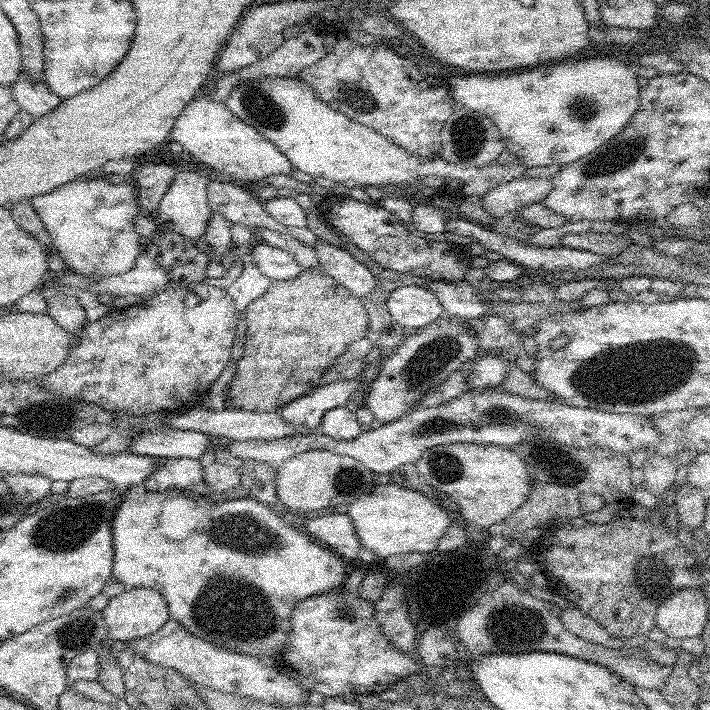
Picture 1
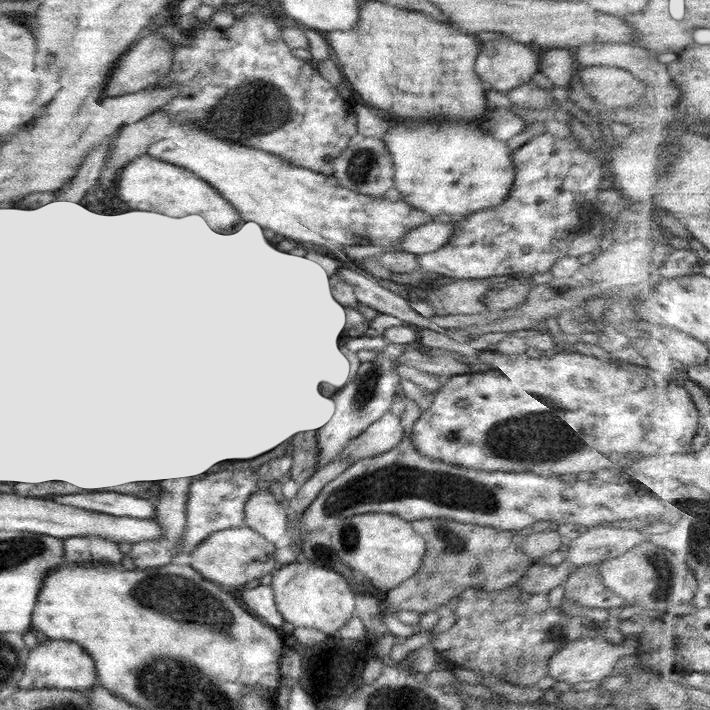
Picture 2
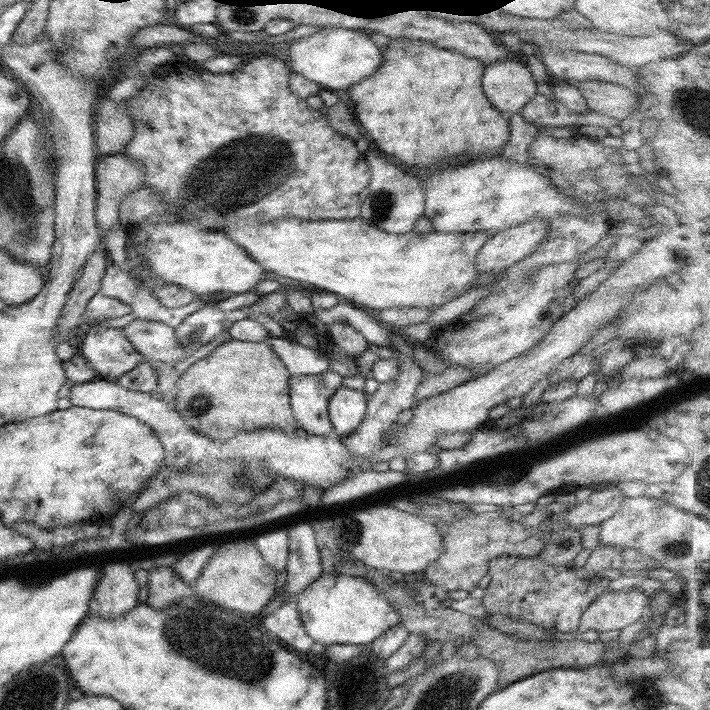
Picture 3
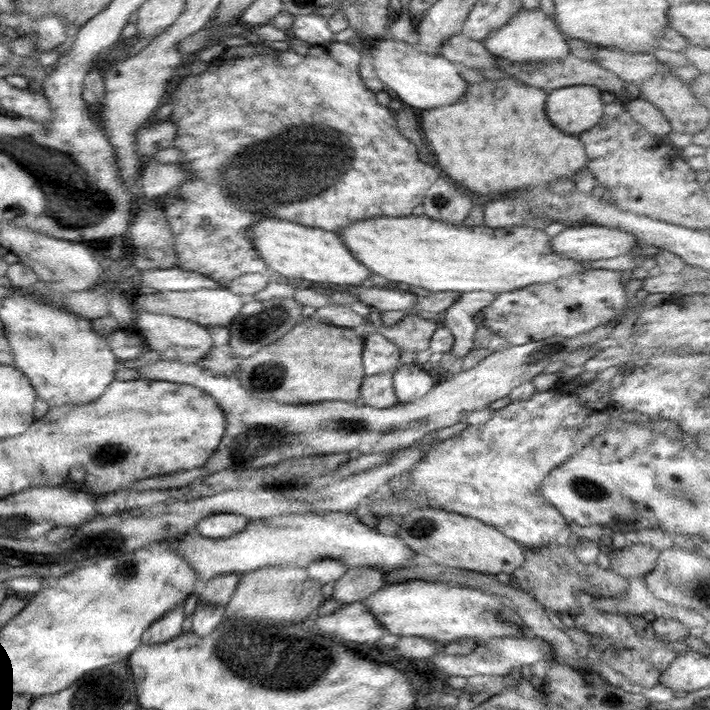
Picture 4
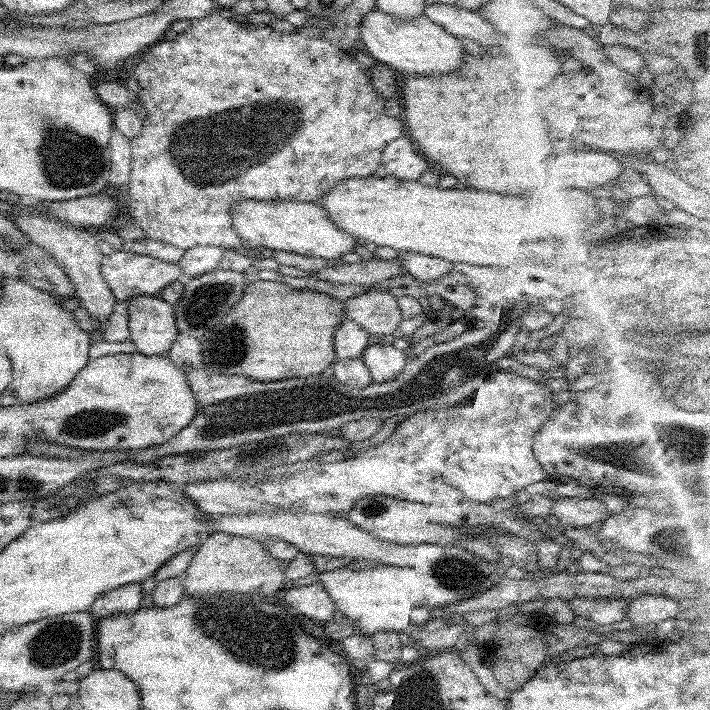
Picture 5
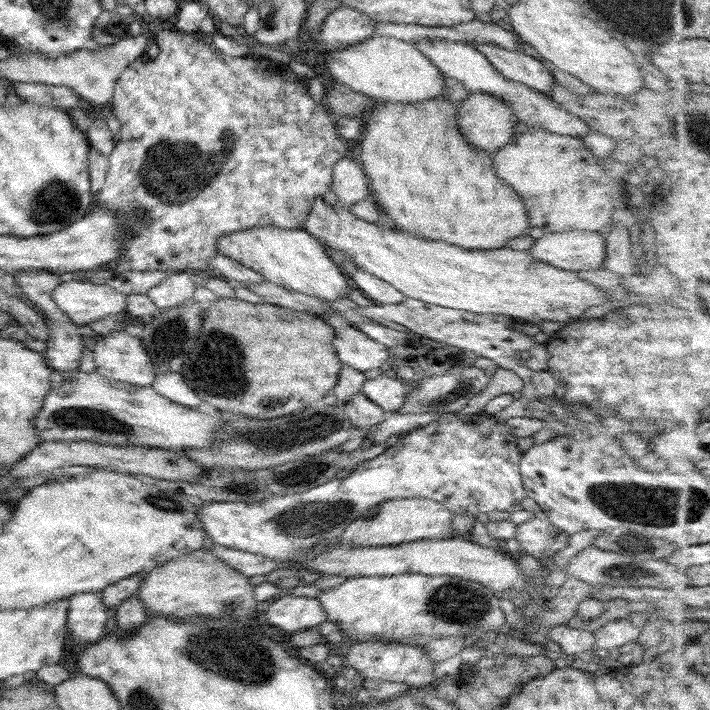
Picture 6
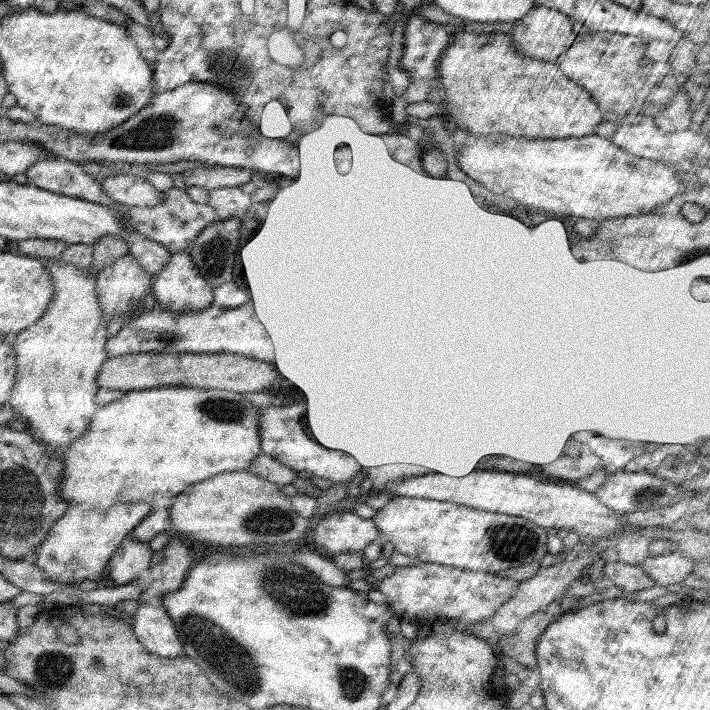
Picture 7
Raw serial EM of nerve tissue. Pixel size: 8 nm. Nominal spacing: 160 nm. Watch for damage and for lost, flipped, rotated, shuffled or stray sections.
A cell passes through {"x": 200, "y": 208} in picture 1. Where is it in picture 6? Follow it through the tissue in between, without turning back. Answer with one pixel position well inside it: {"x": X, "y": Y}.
{"x": 120, "y": 360}

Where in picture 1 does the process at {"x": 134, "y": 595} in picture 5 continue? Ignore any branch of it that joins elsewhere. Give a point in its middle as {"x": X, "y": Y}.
{"x": 171, "y": 474}

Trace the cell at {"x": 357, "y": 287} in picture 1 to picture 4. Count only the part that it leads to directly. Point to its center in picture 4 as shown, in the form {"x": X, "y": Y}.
{"x": 376, "y": 391}

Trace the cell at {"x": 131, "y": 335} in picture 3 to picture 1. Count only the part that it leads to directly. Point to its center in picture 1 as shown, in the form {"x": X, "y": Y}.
{"x": 274, "y": 263}

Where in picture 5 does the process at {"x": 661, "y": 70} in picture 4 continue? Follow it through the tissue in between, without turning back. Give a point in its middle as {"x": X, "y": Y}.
{"x": 554, "y": 10}

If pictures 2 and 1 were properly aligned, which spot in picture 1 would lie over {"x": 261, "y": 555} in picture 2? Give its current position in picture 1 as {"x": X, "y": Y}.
{"x": 336, "y": 482}

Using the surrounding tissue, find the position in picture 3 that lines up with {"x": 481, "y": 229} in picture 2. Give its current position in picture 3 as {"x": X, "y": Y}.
{"x": 529, "y": 239}

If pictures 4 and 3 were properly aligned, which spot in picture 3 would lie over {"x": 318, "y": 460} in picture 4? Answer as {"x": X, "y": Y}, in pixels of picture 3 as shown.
{"x": 265, "y": 490}

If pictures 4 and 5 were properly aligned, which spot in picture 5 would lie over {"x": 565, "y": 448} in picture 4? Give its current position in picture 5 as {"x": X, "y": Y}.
{"x": 551, "y": 413}

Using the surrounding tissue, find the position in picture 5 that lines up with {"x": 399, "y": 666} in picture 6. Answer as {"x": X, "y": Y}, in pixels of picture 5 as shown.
{"x": 426, "y": 639}

